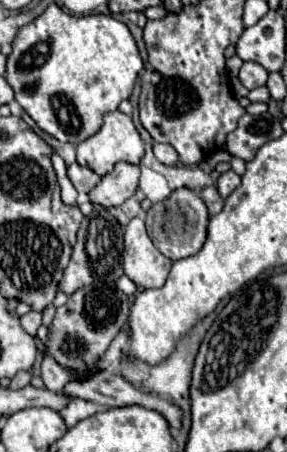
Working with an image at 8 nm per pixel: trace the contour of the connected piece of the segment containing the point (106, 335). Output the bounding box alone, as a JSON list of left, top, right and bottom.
[46,284,130,380]

